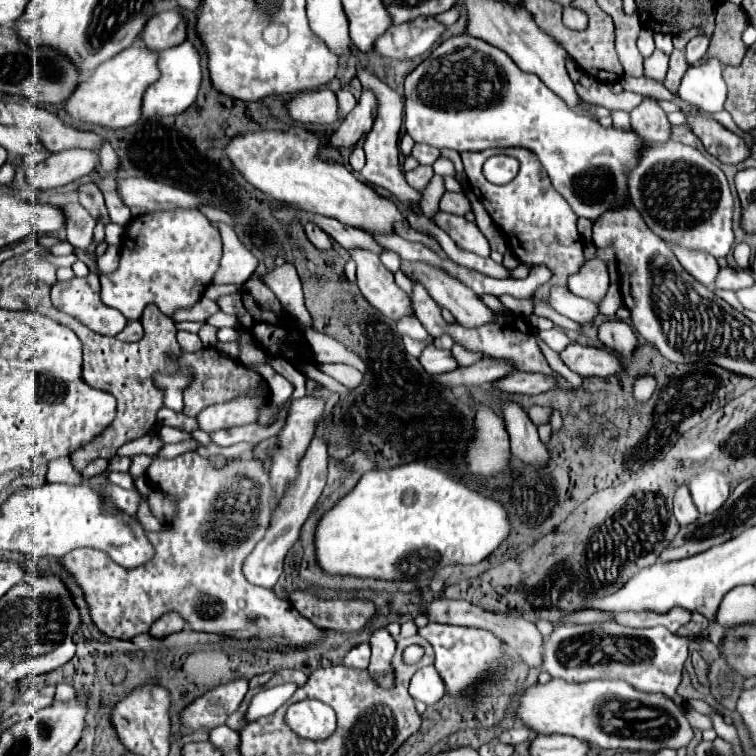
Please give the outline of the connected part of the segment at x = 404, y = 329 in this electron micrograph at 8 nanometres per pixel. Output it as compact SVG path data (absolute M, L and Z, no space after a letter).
M411 316L411 318L407 318L407 320L399 320L399 324L397 324L397 328L399 328L399 332L403 334L403 336L409 336L409 338L413 338L413 340L421 340L421 342L433 342L433 338L427 334L427 330L421 326L421 322L415 318L415 316Z

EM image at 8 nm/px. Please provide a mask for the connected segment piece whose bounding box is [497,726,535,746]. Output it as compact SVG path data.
M517 726L517 728L509 728L509 730L503 730L497 738L499 738L499 742L505 742L505 744L521 744L521 742L525 742L525 740L529 740L529 738L533 738L535 734L533 732L527 732L527 728L523 728L523 726Z

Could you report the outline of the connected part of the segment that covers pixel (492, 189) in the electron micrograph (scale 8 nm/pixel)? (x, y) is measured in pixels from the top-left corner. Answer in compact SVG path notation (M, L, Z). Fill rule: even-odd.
M495 148L495 150L483 150L483 152L463 152L461 158L463 158L463 166L467 172L471 190L477 194L477 198L481 194L483 208L505 234L513 256L517 256L529 268L543 264L551 270L551 274L553 274L551 280L545 282L543 286L539 286L533 294L533 302L547 304L549 302L547 294L551 292L551 288L553 286L567 288L567 278L571 274L579 272L581 266L585 264L583 242L581 242L581 236L575 226L575 222L577 222L575 212L563 200L563 196L559 196L559 192L555 192L555 188L551 188L551 182L549 182L547 174L543 174L543 166L539 164L539 158L527 148ZM497 154L515 156L521 164L519 174L507 186L495 186L495 184L487 182L479 170L479 166L483 166L485 160Z

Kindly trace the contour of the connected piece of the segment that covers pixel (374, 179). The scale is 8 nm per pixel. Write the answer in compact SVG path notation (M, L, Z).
M357 72L357 78L361 80L361 88L373 92L377 98L377 116L375 116L373 128L367 132L365 142L363 142L363 148L367 154L367 164L361 170L361 178L369 184L387 188L391 194L395 194L399 198L399 202L407 210L407 202L419 202L421 194L407 184L407 180L403 178L403 174L399 170L399 162L397 162L397 158L399 158L397 142L399 142L399 128L401 128L401 120L403 120L403 96L397 94L395 90L391 90L385 82L375 78L371 72Z

